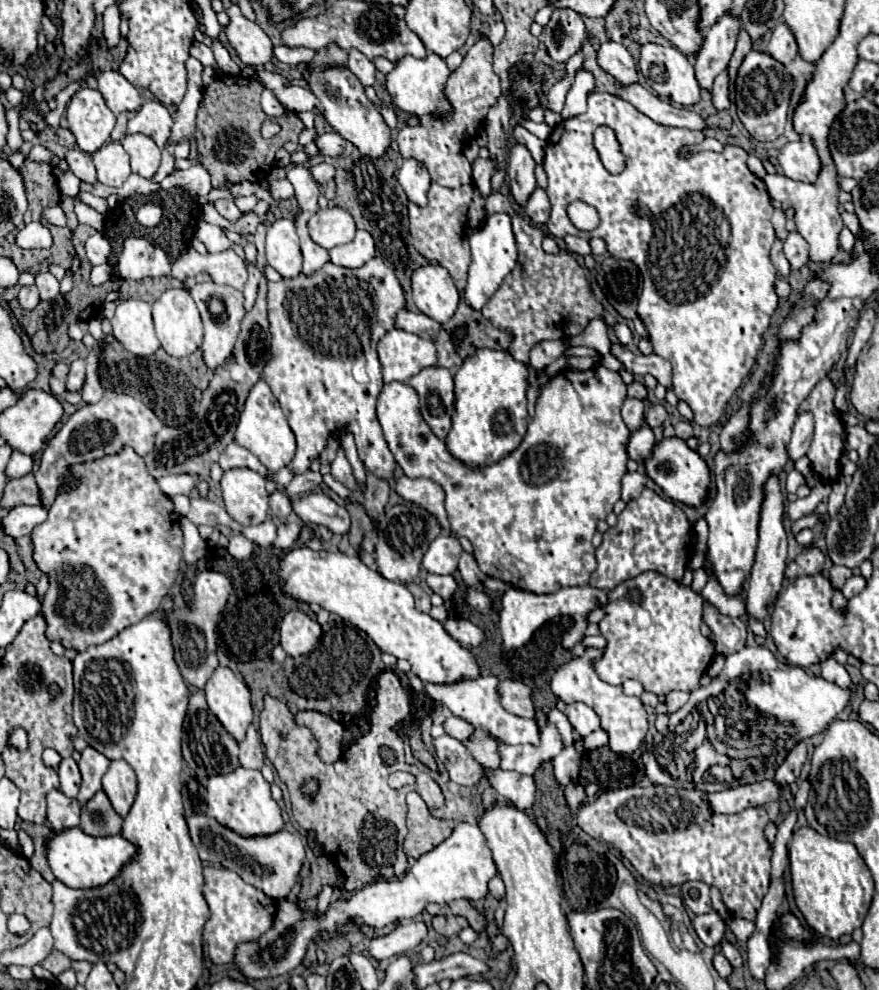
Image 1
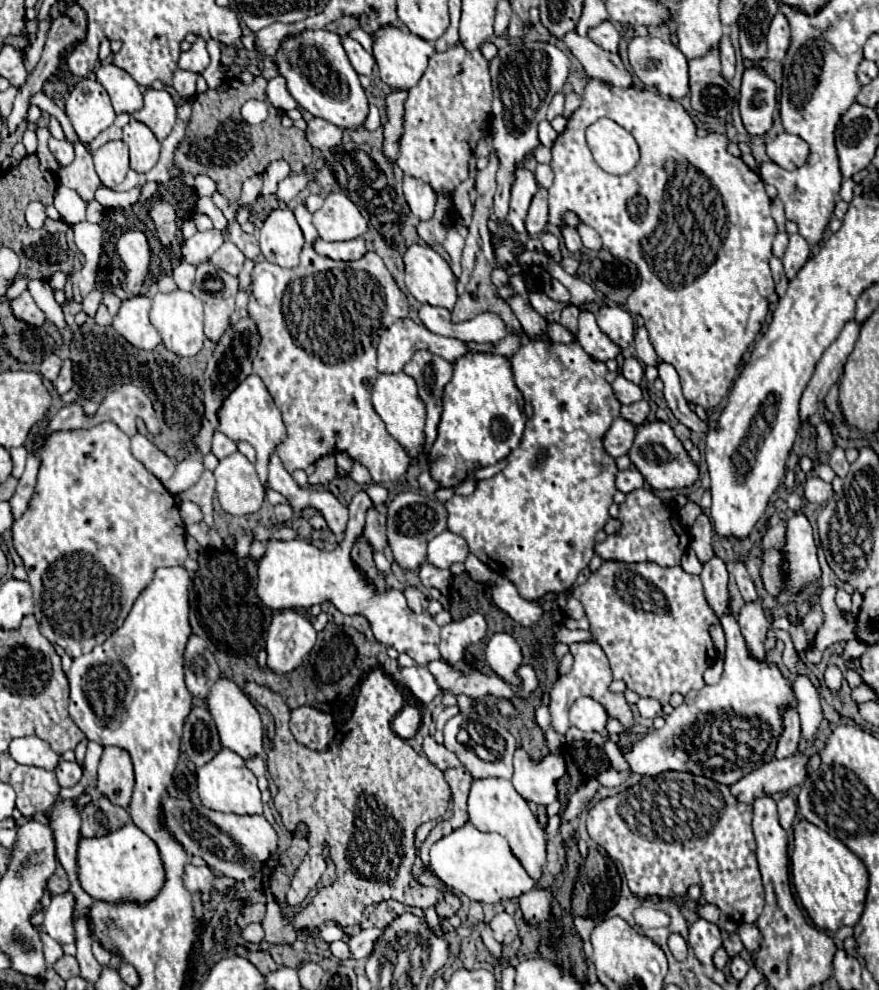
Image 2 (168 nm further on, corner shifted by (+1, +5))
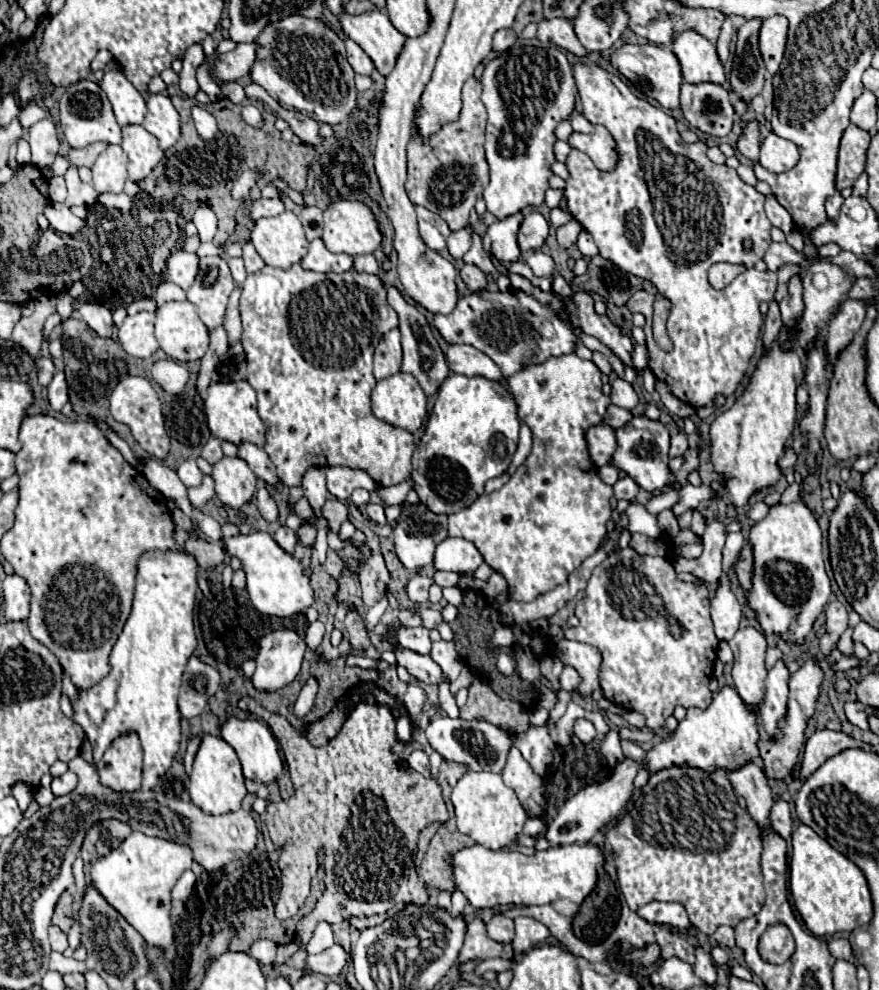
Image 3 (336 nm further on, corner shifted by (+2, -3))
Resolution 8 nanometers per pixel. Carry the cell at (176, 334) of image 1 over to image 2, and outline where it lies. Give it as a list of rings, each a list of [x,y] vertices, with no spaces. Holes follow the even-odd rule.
[[[170,291],[170,293],[158,293],[154,297],[152,309],[150,309],[150,321],[156,327],[156,331],[162,337],[162,343],[184,357],[196,355],[202,349],[204,343],[204,331],[202,331],[202,323],[204,323],[204,315],[202,315],[202,301],[198,297],[194,297],[188,291]]]

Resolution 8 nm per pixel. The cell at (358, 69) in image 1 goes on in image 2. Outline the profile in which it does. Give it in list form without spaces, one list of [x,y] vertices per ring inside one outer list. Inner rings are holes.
[[[346,37],[344,49],[346,49],[346,55],[348,55],[348,59],[350,59],[350,63],[352,63],[352,67],[356,69],[358,75],[372,75],[374,57],[368,51],[364,51],[364,47],[358,41]]]

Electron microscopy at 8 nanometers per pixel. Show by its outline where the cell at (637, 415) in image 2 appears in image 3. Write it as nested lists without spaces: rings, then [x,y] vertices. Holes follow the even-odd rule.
[[[609,405],[607,409],[607,415],[605,415],[605,425],[613,427],[613,429],[619,429],[623,425],[627,425],[627,421],[631,421],[633,413],[629,409],[623,409],[623,407],[617,407],[617,405]]]

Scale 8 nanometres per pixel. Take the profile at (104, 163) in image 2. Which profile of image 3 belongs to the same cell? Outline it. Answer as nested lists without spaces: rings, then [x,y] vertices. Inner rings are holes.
[[[109,145],[93,165],[93,187],[99,193],[121,193],[127,181],[127,155],[119,145]]]

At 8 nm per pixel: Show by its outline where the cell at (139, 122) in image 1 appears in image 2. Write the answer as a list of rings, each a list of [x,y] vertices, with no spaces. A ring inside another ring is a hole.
[[[146,89],[144,91],[144,107],[134,113],[134,119],[148,125],[158,141],[164,141],[176,123],[174,99],[164,89],[160,89],[160,91]]]

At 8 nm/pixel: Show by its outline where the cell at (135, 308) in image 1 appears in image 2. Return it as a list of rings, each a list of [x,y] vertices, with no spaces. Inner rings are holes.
[[[144,295],[126,299],[114,317],[112,327],[136,349],[152,351],[162,339],[154,325],[148,319],[148,311],[152,307],[152,301]]]

